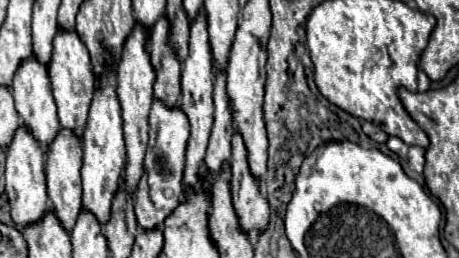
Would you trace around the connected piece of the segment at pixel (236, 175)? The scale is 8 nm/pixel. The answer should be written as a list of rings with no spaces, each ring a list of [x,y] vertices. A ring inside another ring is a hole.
[[[239,132],[233,134],[233,154],[231,154],[231,194],[233,194],[233,206],[237,208],[241,228],[249,232],[251,228],[265,228],[269,222],[269,202],[261,192],[261,184],[255,180],[255,176],[249,170],[247,162],[247,148],[243,142],[243,136]]]

